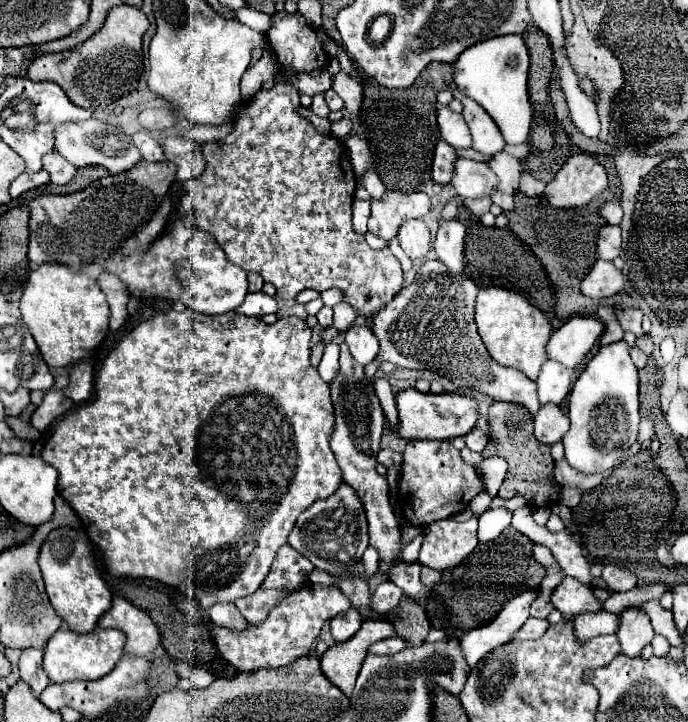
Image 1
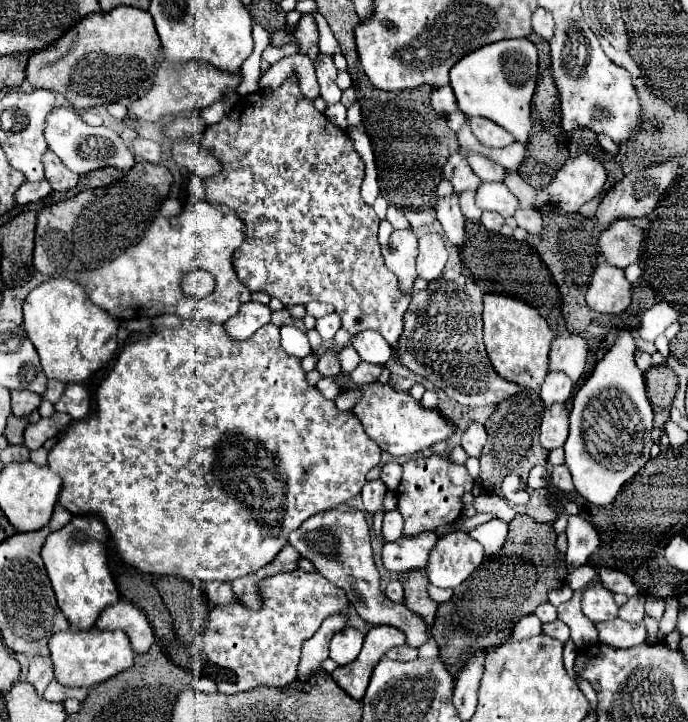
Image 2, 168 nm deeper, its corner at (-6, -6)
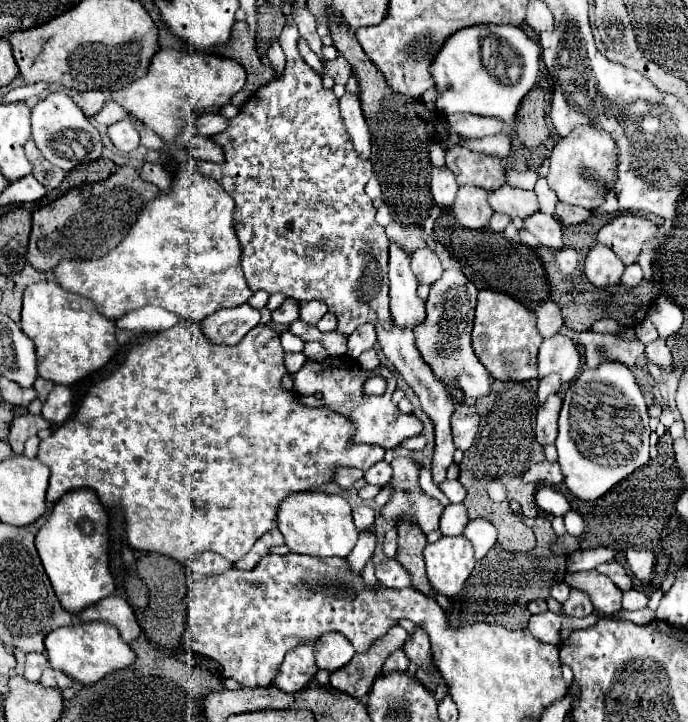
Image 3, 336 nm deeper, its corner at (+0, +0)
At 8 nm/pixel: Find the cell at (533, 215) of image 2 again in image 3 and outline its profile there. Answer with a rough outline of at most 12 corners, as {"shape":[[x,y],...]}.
{"shape":[[537,212],[523,224],[541,246],[563,248],[563,230],[553,216]]}

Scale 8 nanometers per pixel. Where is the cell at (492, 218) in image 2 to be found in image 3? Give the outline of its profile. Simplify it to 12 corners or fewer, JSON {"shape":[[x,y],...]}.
{"shape":[[493,214],[489,228],[503,232],[511,218],[507,214]]}

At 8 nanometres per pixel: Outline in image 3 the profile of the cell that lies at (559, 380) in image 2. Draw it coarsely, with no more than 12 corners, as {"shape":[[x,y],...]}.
{"shape":[[555,374],[539,380],[537,390],[539,404],[543,404],[549,394],[555,394],[561,386]]}

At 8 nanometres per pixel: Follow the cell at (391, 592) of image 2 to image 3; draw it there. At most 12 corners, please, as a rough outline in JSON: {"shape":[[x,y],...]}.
{"shape":[[395,558],[377,564],[375,576],[391,588],[411,584],[409,572]]}

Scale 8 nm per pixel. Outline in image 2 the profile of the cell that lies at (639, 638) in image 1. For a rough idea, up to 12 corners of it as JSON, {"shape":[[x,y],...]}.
{"shape":[[649,598],[645,614],[661,620],[665,612],[665,600]]}

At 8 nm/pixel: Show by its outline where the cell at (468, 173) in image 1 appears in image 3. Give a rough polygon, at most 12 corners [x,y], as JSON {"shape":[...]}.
{"shape":[[509,184],[489,196],[495,212],[527,218],[539,212],[535,192]]}

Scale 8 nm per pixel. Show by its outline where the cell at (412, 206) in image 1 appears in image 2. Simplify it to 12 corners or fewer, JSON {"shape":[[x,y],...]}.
{"shape":[[393,230],[383,258],[401,290],[417,276],[417,234]]}

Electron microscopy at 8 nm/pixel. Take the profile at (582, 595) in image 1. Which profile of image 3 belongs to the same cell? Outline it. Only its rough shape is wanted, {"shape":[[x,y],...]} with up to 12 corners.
{"shape":[[597,570],[567,574],[601,614],[621,610],[623,592]]}

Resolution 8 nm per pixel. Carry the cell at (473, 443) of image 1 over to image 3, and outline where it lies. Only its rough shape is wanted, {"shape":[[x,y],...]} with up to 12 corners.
{"shape":[[467,402],[451,416],[453,444],[469,450],[479,428],[479,412]]}

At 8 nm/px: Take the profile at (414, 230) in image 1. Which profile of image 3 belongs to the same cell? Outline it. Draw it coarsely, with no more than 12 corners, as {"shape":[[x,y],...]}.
{"shape":[[419,248],[411,270],[419,284],[435,284],[443,268],[431,248]]}

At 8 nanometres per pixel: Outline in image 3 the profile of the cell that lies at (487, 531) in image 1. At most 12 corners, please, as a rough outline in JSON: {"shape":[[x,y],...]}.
{"shape":[[477,518],[467,524],[463,536],[473,544],[475,560],[493,548],[497,530]]}

